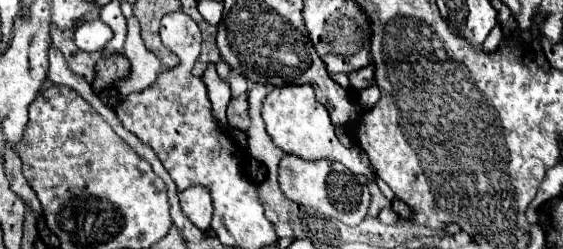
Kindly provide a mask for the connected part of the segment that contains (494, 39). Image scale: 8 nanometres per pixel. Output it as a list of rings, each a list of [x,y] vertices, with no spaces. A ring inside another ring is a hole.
[[[497,24],[492,31],[490,32],[487,39],[482,44],[481,48],[484,52],[492,52],[494,51],[502,39],[504,38],[504,34],[502,33],[502,27],[500,24]]]

